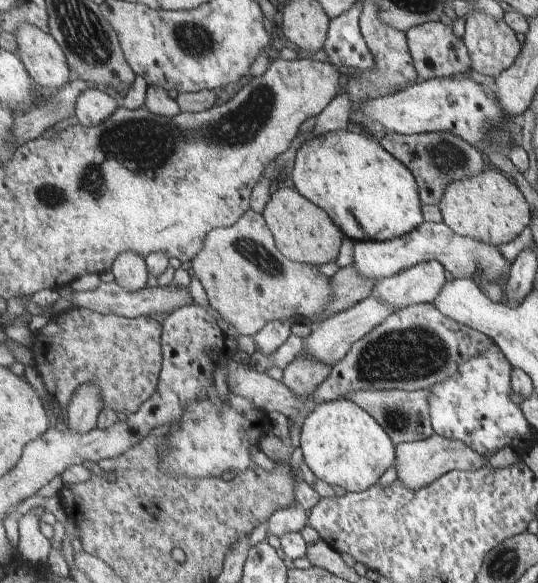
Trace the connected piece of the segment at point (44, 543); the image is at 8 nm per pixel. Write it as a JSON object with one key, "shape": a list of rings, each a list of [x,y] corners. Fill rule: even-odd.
{"shape":[[[27,513],[17,518],[20,531],[20,544],[18,552],[25,557],[25,561],[31,564],[45,567],[49,553],[51,553],[51,541],[41,533],[39,515]]]}

